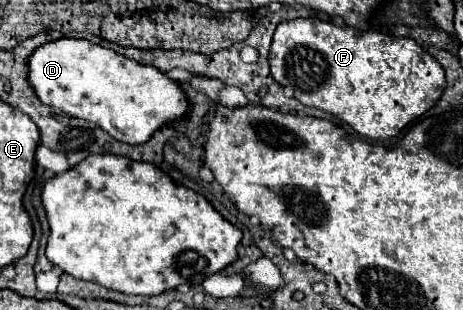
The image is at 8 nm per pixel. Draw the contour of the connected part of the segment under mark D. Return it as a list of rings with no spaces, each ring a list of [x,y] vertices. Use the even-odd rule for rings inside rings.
[[[56,39],[28,57],[28,83],[48,107],[92,121],[122,143],[146,143],[152,133],[188,111],[178,83],[152,65],[142,65],[86,39]]]

